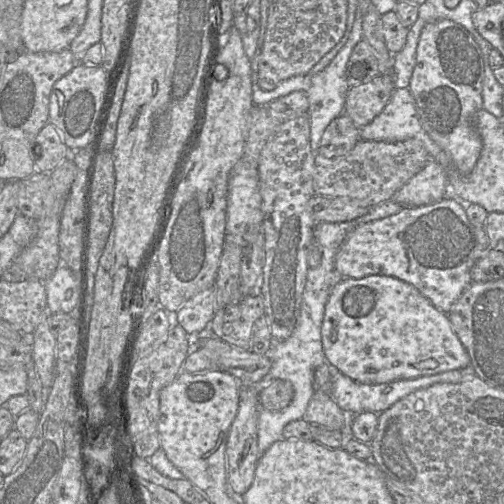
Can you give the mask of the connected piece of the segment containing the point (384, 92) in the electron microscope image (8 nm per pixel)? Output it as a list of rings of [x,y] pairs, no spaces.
[[[379,75],[365,84],[350,87],[344,113],[362,129],[382,112],[395,89],[394,79],[388,75]]]

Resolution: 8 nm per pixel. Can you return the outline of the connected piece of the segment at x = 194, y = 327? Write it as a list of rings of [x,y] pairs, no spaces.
[[[209,286],[179,308],[176,313],[177,324],[188,335],[199,334],[206,326],[209,326],[215,314],[215,300],[215,288]]]

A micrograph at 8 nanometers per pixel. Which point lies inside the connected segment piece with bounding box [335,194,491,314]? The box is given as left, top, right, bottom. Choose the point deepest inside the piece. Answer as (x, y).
(434, 247)

